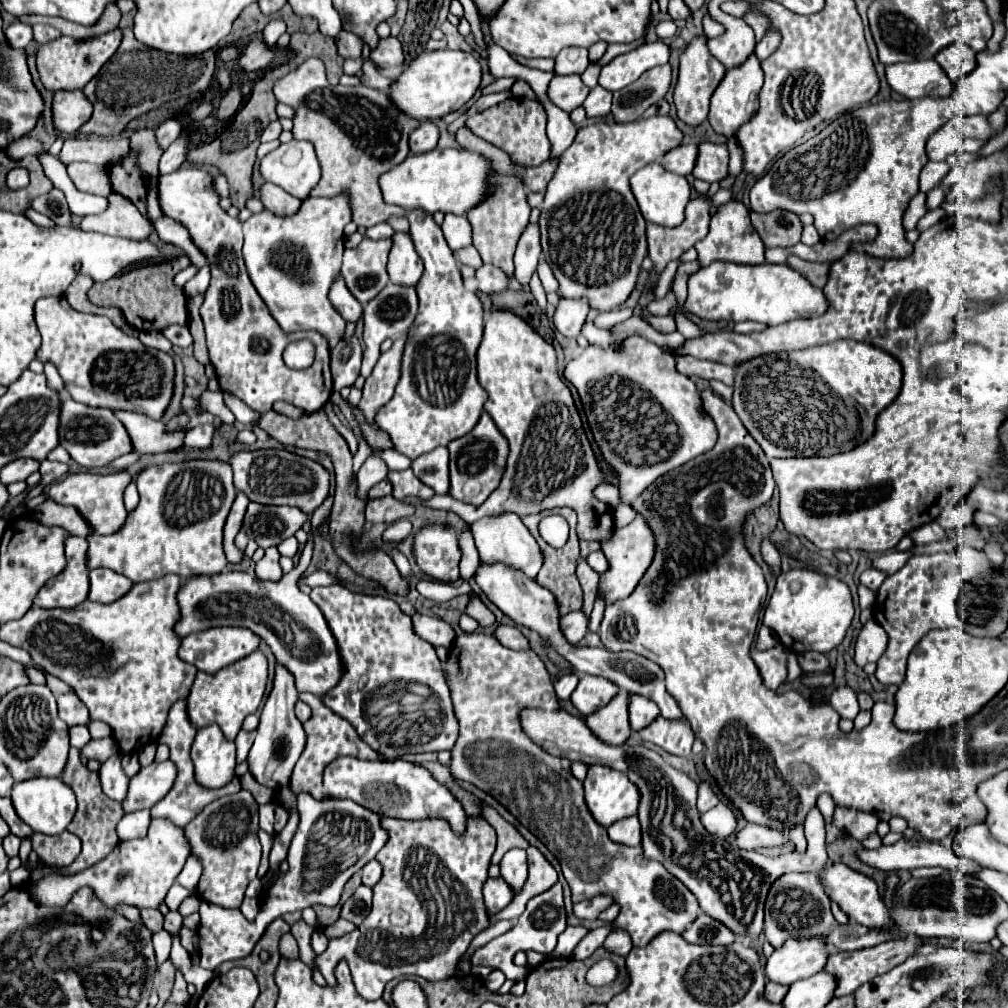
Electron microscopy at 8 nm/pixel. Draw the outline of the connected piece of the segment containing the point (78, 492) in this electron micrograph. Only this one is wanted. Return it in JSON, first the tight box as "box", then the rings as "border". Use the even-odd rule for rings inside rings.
{"box":[48,470,132,536],"border":[[[126,470],[108,474],[108,476],[90,474],[90,472],[68,474],[66,478],[52,484],[52,488],[48,490],[48,498],[52,498],[58,504],[76,506],[80,514],[86,518],[86,522],[90,522],[90,526],[94,528],[94,534],[106,536],[106,534],[116,534],[126,522],[128,512],[124,508],[124,490],[130,482],[132,482],[132,476]]]}

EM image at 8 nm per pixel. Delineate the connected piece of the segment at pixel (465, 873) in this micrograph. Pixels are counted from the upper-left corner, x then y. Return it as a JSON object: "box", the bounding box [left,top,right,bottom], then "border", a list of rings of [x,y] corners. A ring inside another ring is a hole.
{"box":[316,816,496,1000],"border":[[[468,816],[464,834],[456,834],[444,818],[382,818],[382,826],[388,830],[390,840],[376,854],[376,860],[384,866],[384,874],[374,886],[374,904],[370,914],[354,932],[332,938],[328,942],[328,948],[320,956],[316,956],[318,970],[330,986],[336,986],[334,966],[338,964],[338,960],[348,960],[354,986],[366,1000],[382,998],[384,986],[404,974],[416,974],[426,980],[452,978],[456,974],[458,960],[468,950],[472,938],[490,926],[490,918],[482,900],[482,884],[488,878],[490,858],[496,848],[496,832],[484,818]]]}

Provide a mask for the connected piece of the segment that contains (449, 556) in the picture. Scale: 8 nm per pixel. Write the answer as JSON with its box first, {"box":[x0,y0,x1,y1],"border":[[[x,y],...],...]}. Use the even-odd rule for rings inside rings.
{"box":[412,524,462,582],"border":[[[424,524],[412,544],[414,560],[418,568],[434,578],[436,582],[454,582],[460,578],[460,558],[462,550],[454,528],[446,524]]]}

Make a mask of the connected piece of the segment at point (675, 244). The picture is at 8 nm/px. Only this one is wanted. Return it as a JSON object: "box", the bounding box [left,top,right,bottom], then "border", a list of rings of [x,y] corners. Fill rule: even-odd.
{"box":[646,188,732,272],"border":[[[720,188],[716,196],[712,198],[712,202],[706,202],[704,196],[698,196],[698,198],[690,200],[690,204],[686,206],[686,220],[684,220],[680,226],[676,226],[676,228],[662,228],[662,226],[656,226],[656,224],[648,224],[648,230],[646,230],[646,234],[648,234],[648,256],[650,256],[652,262],[654,262],[654,270],[662,272],[670,260],[680,258],[680,256],[682,256],[686,250],[690,250],[698,240],[702,240],[702,238],[708,234],[706,226],[710,224],[710,214],[708,214],[710,206],[720,206],[730,201],[731,198],[732,189]]]}

